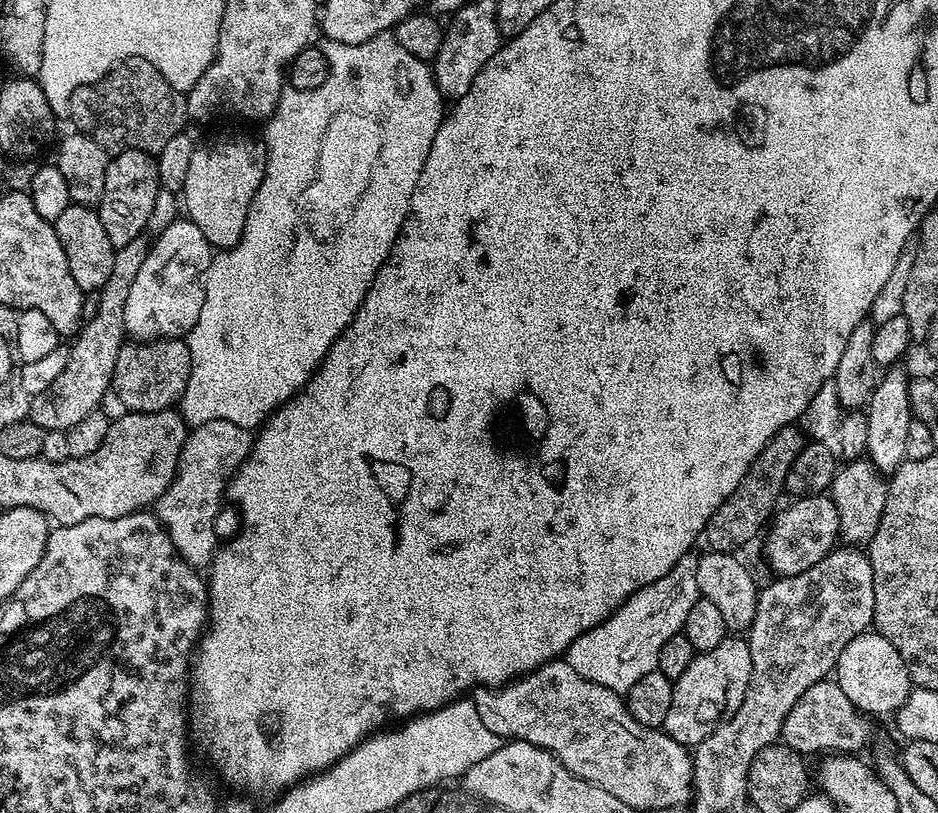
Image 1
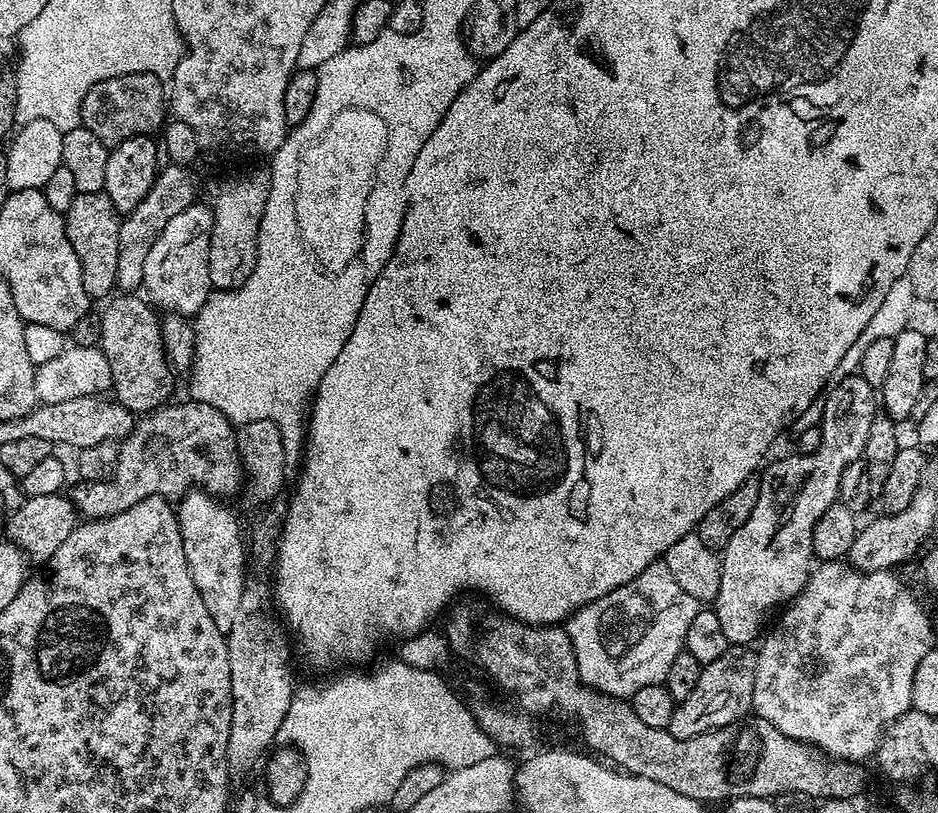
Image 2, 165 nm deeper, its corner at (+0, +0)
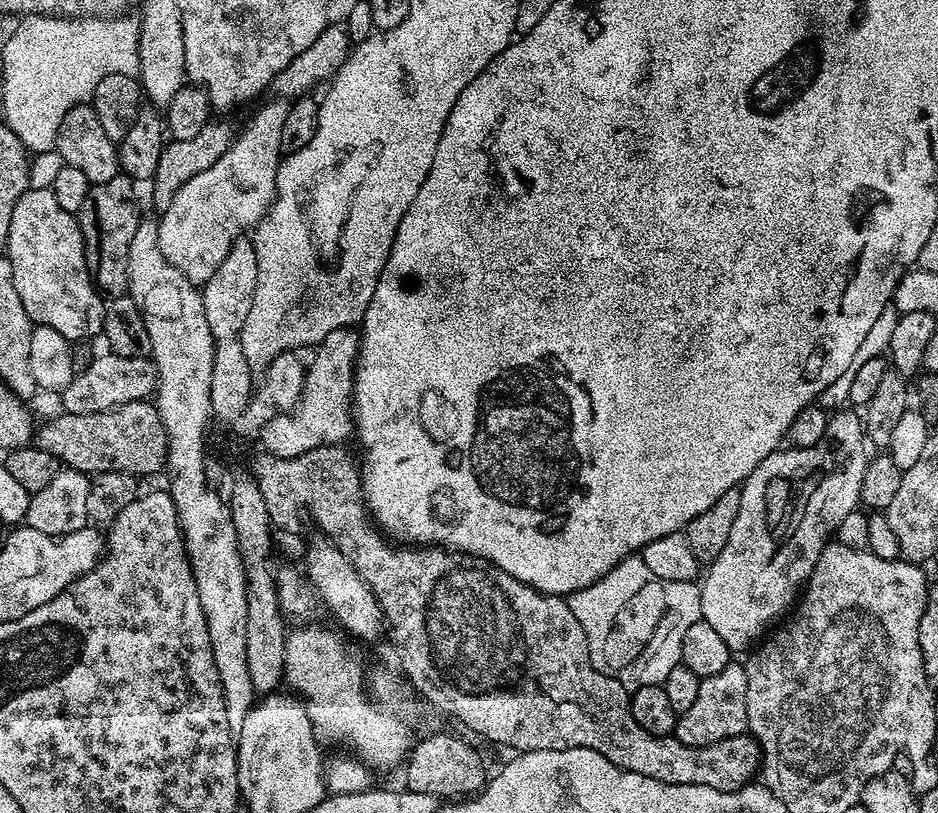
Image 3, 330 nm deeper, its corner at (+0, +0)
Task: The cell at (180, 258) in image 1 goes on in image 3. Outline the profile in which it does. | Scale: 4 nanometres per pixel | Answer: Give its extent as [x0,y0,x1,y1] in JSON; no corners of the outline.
[158,98,289,286]

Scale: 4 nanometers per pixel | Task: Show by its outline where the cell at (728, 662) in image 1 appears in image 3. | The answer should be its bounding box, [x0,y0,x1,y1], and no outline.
[675,662,748,746]

